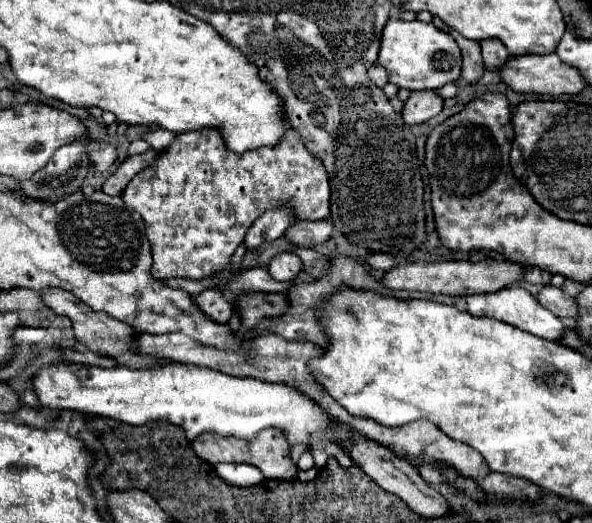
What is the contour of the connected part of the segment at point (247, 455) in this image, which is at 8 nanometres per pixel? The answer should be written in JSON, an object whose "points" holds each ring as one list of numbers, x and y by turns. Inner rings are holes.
{"points":[[266,428,252,440,226,440,226,438,210,436,210,432,208,432,208,434,198,436,198,440,192,442,190,446,202,460,206,460,210,464,218,464,218,462,252,464,252,466,260,468,264,478,268,478,268,480,296,480,296,474,298,474,298,466,290,458,290,444,286,444,286,436,282,436,282,432,278,432,278,428]]}

